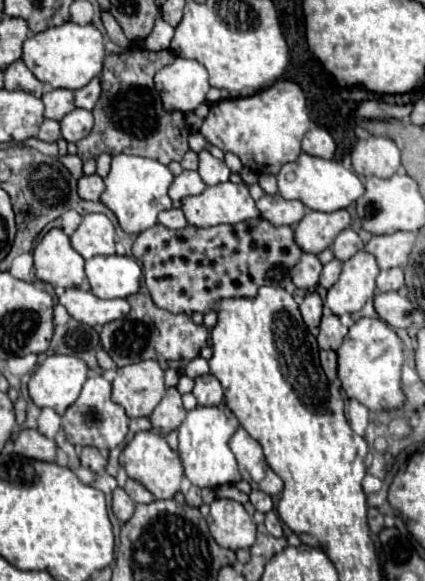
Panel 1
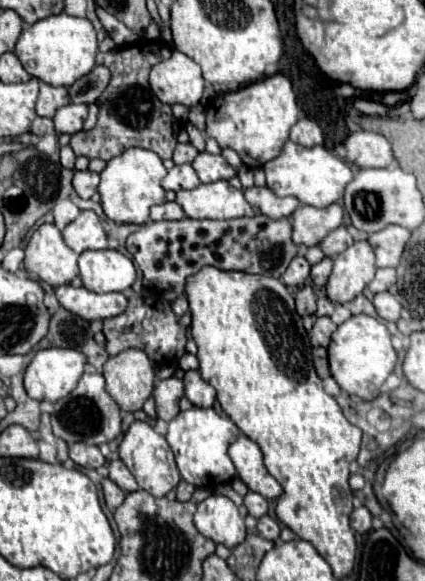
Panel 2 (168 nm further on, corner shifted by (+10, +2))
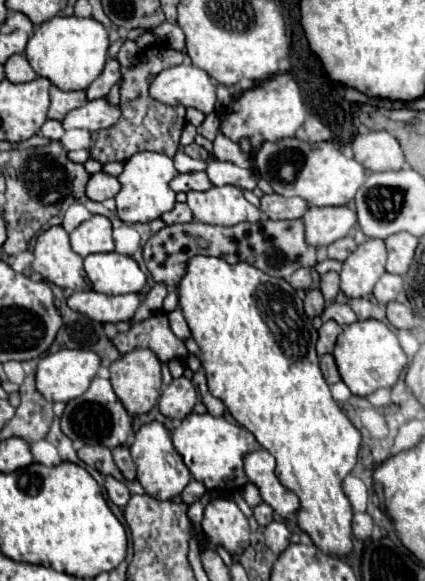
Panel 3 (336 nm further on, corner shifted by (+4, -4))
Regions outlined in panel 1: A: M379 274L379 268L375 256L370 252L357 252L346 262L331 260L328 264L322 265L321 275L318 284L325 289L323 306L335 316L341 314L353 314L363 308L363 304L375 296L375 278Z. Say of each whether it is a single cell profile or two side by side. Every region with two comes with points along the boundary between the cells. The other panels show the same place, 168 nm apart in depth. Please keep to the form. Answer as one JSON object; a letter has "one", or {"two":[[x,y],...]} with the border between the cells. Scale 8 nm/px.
{"A":{"two":[[342,263],[337,279],[325,290]]}}

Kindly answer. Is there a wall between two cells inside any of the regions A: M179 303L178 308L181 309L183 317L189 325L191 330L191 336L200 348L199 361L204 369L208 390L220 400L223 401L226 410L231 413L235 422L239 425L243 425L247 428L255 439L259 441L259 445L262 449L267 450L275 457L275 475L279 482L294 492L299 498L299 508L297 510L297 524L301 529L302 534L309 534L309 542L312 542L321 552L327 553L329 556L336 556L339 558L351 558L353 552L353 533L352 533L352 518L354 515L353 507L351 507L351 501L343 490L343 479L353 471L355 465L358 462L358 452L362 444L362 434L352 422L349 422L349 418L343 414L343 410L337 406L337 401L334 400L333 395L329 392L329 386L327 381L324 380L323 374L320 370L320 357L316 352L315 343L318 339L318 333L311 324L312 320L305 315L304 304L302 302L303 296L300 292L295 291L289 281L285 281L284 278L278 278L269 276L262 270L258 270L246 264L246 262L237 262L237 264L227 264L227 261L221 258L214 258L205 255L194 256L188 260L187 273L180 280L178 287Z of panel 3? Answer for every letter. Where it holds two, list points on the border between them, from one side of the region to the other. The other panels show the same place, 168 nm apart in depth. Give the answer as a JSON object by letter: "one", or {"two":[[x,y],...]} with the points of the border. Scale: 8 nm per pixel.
{"A":"one"}

